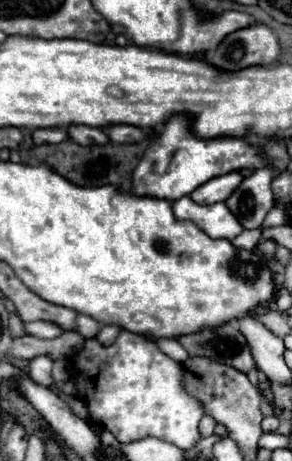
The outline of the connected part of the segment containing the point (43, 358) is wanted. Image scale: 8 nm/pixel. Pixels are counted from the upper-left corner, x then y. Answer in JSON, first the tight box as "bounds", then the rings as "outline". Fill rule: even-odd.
{"bounds":[28,355,54,387],"outline":[[[38,355],[30,361],[30,369],[28,369],[28,375],[38,383],[38,385],[44,385],[44,387],[50,387],[52,385],[52,365],[54,361],[48,357],[48,355]]]}

